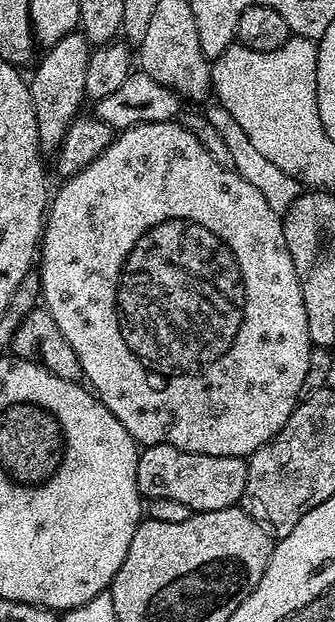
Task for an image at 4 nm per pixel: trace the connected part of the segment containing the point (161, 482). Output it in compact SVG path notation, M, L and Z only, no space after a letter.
M167 444L147 446L137 456L137 490L149 500L179 500L191 512L222 510L240 503L248 467L246 459L235 456L203 456Z

